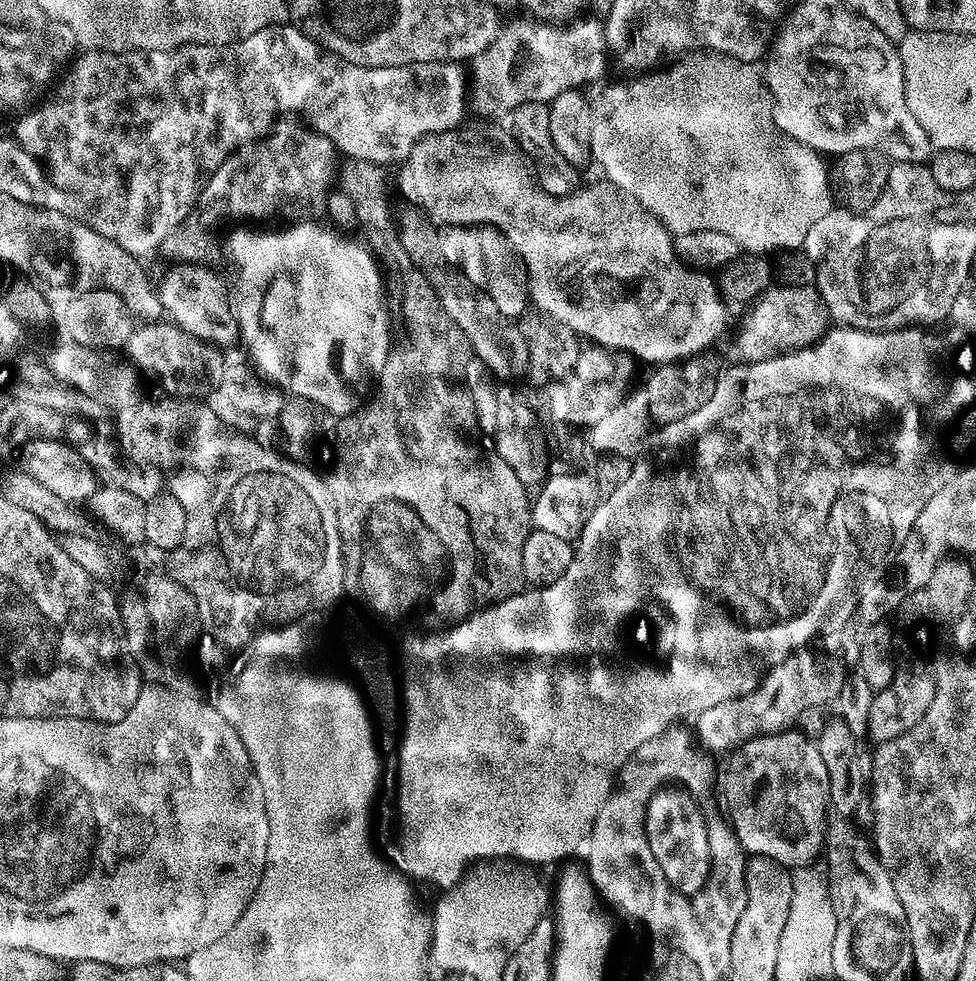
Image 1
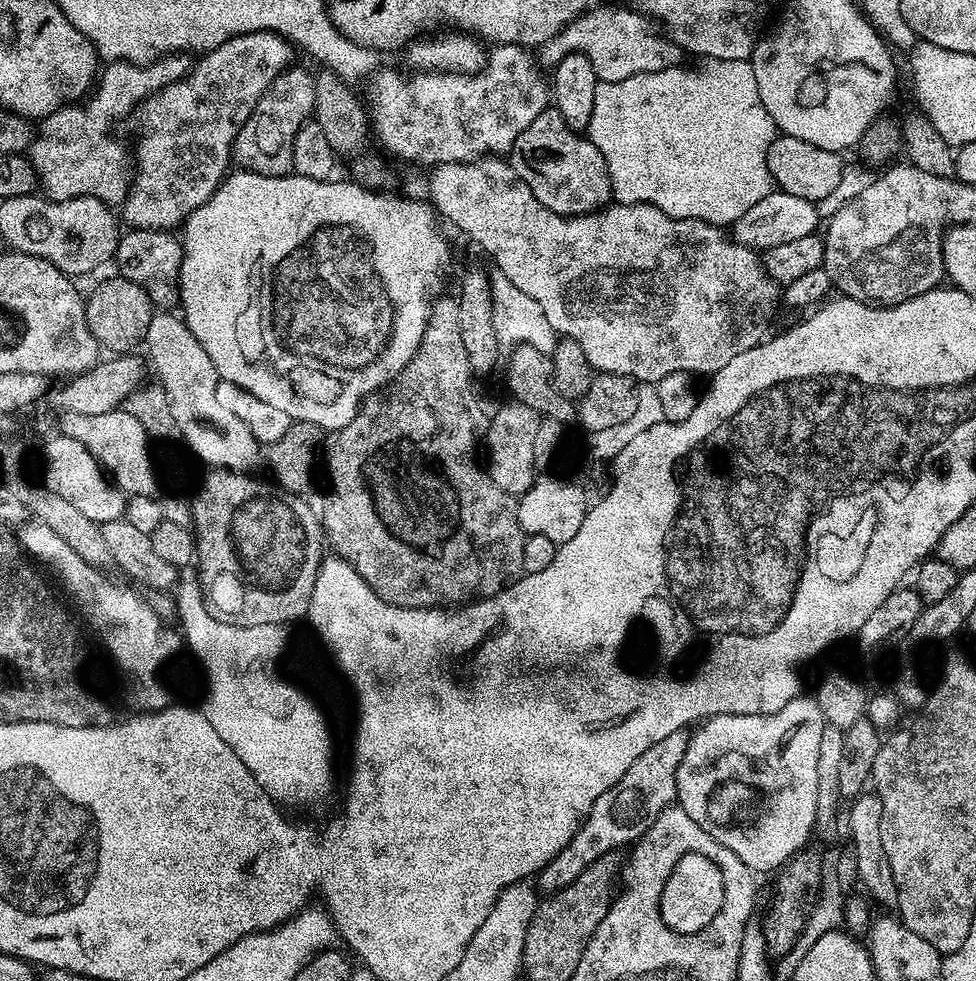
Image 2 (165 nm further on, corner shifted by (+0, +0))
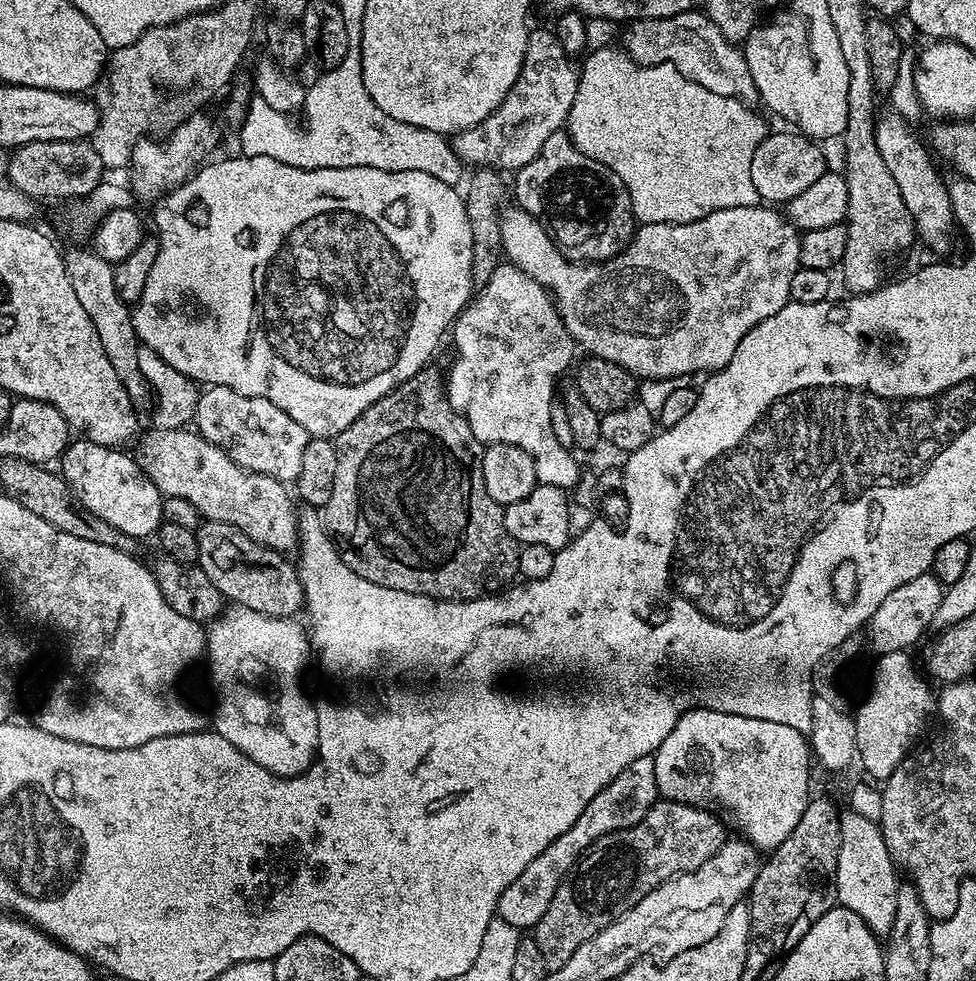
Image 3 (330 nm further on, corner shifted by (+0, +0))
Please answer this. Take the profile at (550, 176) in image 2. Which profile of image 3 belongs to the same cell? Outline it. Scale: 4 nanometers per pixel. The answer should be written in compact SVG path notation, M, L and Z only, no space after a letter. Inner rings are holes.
M567 131L550 134L542 142L542 150L515 173L514 179L515 203L544 225L557 250L572 264L601 264L614 258L636 232L638 221L632 215L624 183L602 162L582 154Z

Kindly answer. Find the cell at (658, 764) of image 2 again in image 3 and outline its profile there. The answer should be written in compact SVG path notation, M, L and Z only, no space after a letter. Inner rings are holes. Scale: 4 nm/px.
M643 756L630 762L630 766L626 766L626 770L622 770L622 774L618 774L618 778L606 786L606 790L599 792L594 802L586 806L586 810L582 810L578 822L574 822L566 834L554 838L554 842L550 842L550 846L546 846L546 850L542 850L542 854L538 854L538 858L534 858L534 862L530 862L530 866L526 866L526 870L522 870L522 874L510 882L510 886L506 886L502 898L498 898L496 916L515 928L535 929L542 914L546 914L550 902L554 902L558 886L579 864L580 857L606 834L640 824L642 818L646 818L648 811L656 805L657 799L652 756Z

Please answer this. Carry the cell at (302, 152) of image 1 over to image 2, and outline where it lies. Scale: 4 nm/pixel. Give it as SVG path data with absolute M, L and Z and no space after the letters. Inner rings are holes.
M289 66L262 94L258 106L246 118L242 130L232 143L232 160L237 169L257 172L263 176L286 176L293 171L292 159L298 151L296 135L304 120L311 121L315 110L315 80L312 72L304 68Z

